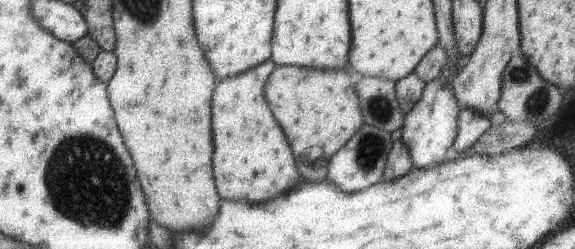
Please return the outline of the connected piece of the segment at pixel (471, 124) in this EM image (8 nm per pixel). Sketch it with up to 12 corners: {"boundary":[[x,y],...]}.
{"boundary":[[473,109],[458,112],[457,134],[445,160],[468,147],[489,118]]}

